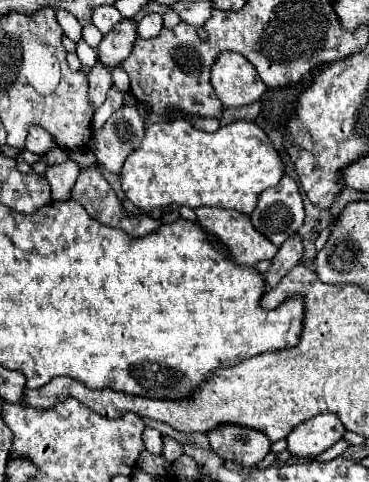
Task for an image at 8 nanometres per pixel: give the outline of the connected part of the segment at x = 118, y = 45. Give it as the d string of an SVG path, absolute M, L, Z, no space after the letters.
M122 20L98 46L98 62L108 68L118 66L130 56L136 42L136 24L132 20Z

